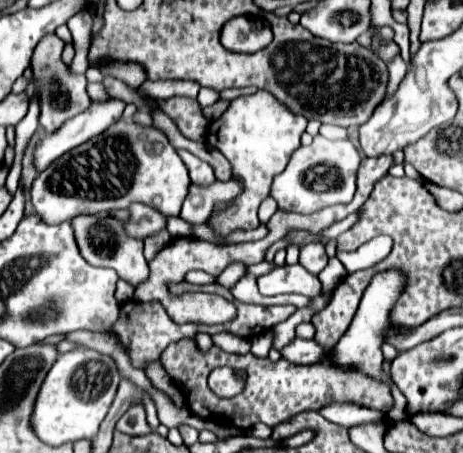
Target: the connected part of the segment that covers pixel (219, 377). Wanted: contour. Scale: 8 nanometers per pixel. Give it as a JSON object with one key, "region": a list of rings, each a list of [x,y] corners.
{"region":[[[228,366],[215,368],[208,377],[208,385],[220,397],[234,397],[244,387],[244,383],[234,375],[234,370]]]}

